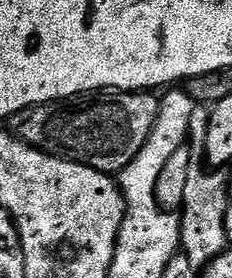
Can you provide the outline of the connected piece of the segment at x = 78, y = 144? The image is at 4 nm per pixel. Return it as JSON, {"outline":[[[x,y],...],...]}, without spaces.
{"outline":[[[97,92],[78,97],[70,102],[64,103],[56,112],[51,112],[47,116],[47,125],[39,128],[35,136],[46,151],[55,154],[62,154],[68,160],[78,160],[81,164],[89,164],[93,168],[100,170],[122,170],[130,164],[131,159],[142,151],[149,134],[155,125],[155,119],[159,116],[161,107],[158,99],[154,100],[154,95],[141,92]]]}

